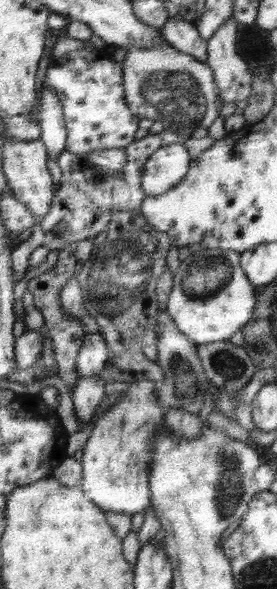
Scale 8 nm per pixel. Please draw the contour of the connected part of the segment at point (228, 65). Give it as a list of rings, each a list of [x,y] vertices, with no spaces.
[[[230,16],[228,22],[207,39],[206,63],[212,68],[217,94],[224,104],[247,99],[251,93],[253,75],[236,51],[236,29],[238,21]]]

